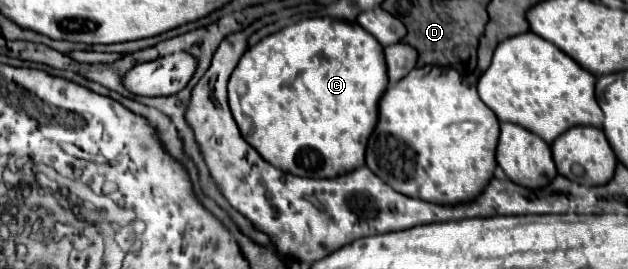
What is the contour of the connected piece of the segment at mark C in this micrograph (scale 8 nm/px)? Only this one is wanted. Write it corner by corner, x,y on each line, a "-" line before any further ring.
316,17
316,19
304,19
300,23
284,27
282,31
268,35
254,47
250,47
230,77
228,101
230,101
230,111
234,115
234,121
242,133
242,137
260,153
260,157
264,157
264,161
282,169
284,173
292,173
298,177
330,179
330,177
344,175
352,169
364,165
366,145
378,123
378,103
380,103
380,97
384,95
386,87
388,87
388,73
386,73
386,61
384,61
384,47
368,31
364,31
358,23
348,23
348,21
340,21
340,19
332,19
332,17

